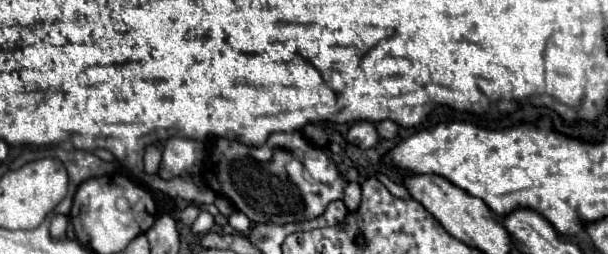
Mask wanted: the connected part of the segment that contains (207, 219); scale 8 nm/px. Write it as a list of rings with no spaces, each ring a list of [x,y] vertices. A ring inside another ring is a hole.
[[[201,211],[191,229],[193,229],[193,233],[197,233],[197,235],[205,235],[207,231],[211,231],[211,227],[213,227],[213,215],[207,213],[207,211]]]

